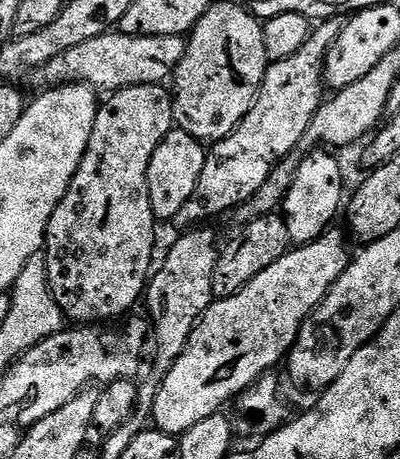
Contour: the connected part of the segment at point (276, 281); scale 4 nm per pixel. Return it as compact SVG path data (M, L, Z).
M329 229L322 238L305 247L293 246L288 254L274 261L270 269L258 273L258 277L254 277L246 289L234 293L234 297L217 299L208 306L190 333L186 349L159 380L151 417L155 430L177 437L184 435L186 429L198 425L198 421L206 421L206 417L217 414L227 403L229 406L236 396L258 382L263 375L276 369L272 367L279 363L281 366L282 360L296 343L301 325L320 306L338 277L342 277L348 268L350 255L347 245L343 243L345 232L336 230Z

